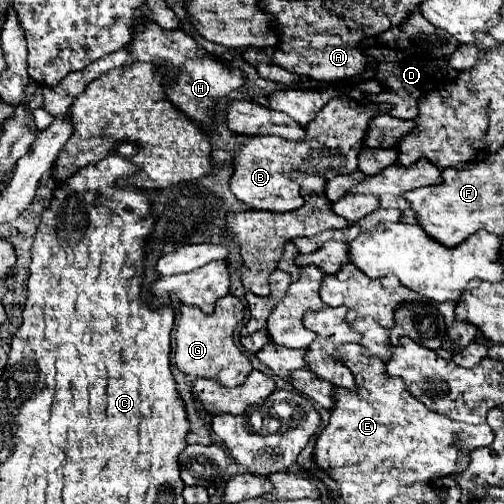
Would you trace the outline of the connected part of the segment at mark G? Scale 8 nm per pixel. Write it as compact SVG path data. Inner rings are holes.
M232 293L218 299L212 315L202 313L198 307L182 305L180 321L176 327L176 365L186 375L220 379L220 383L226 387L242 385L246 377L252 373L250 359L234 341L234 331L242 321L244 321L244 305Z

